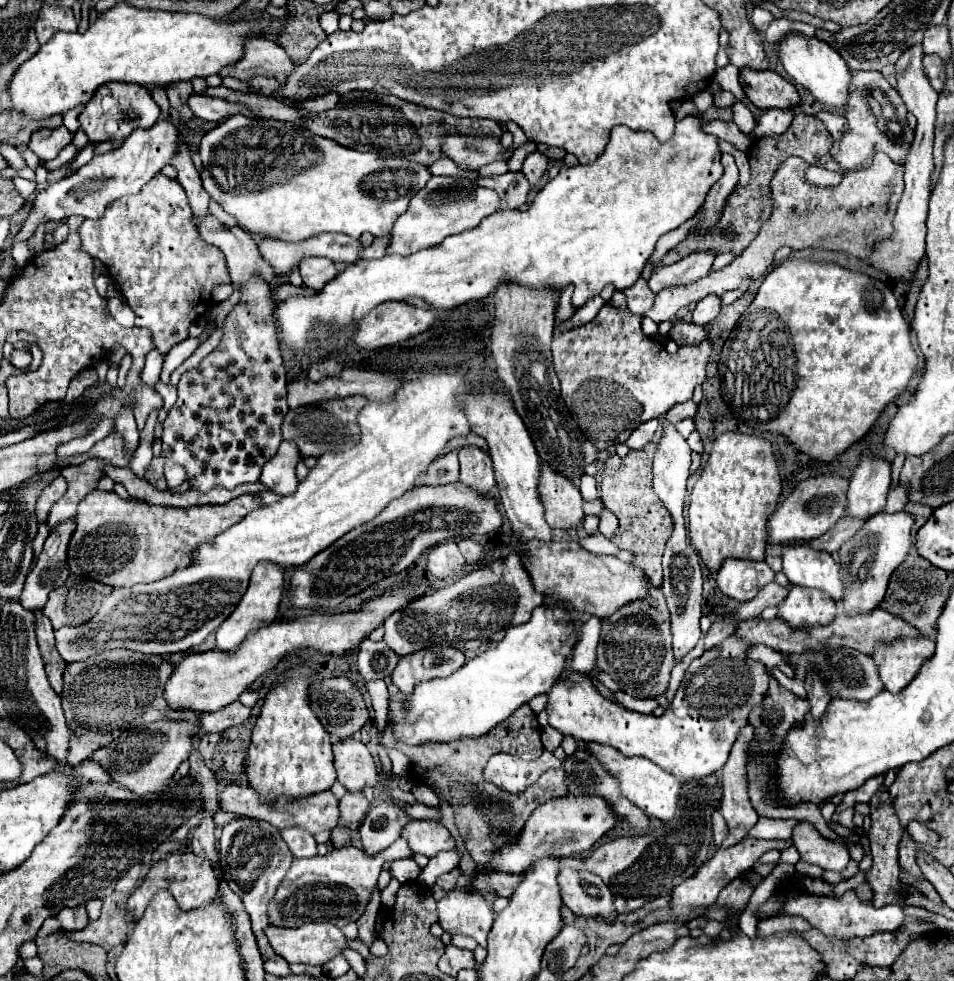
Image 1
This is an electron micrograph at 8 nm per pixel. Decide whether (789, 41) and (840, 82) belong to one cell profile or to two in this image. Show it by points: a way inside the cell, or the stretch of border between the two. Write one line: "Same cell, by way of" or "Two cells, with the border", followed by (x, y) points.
Same cell, by way of (814, 62)

